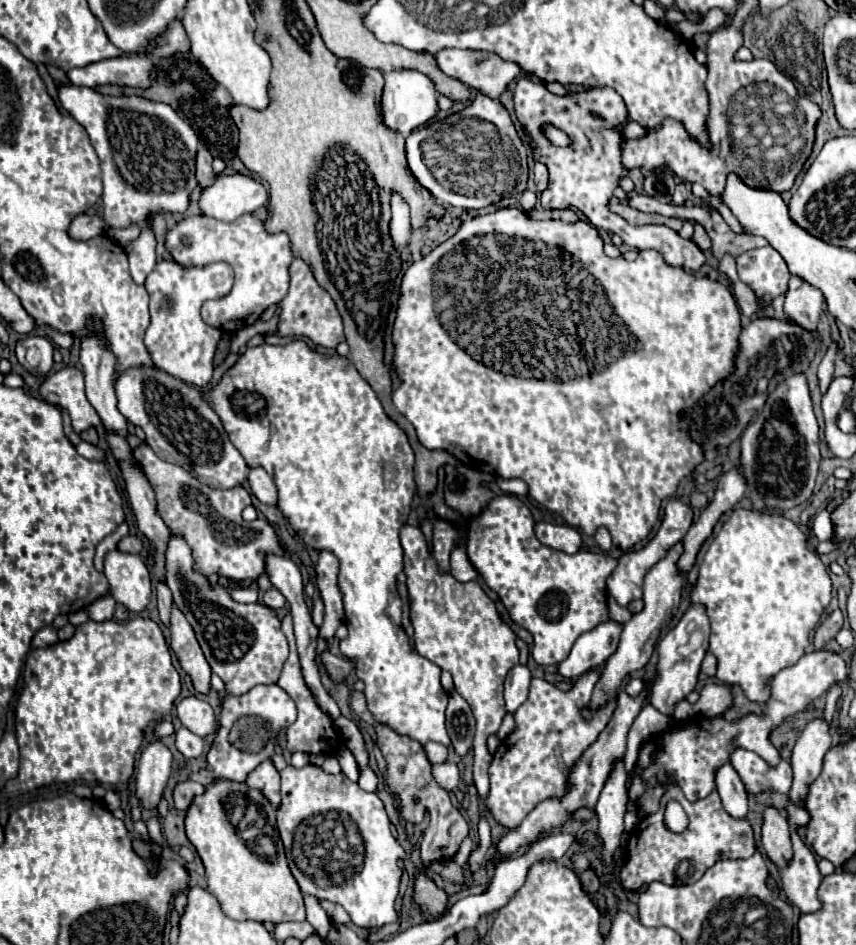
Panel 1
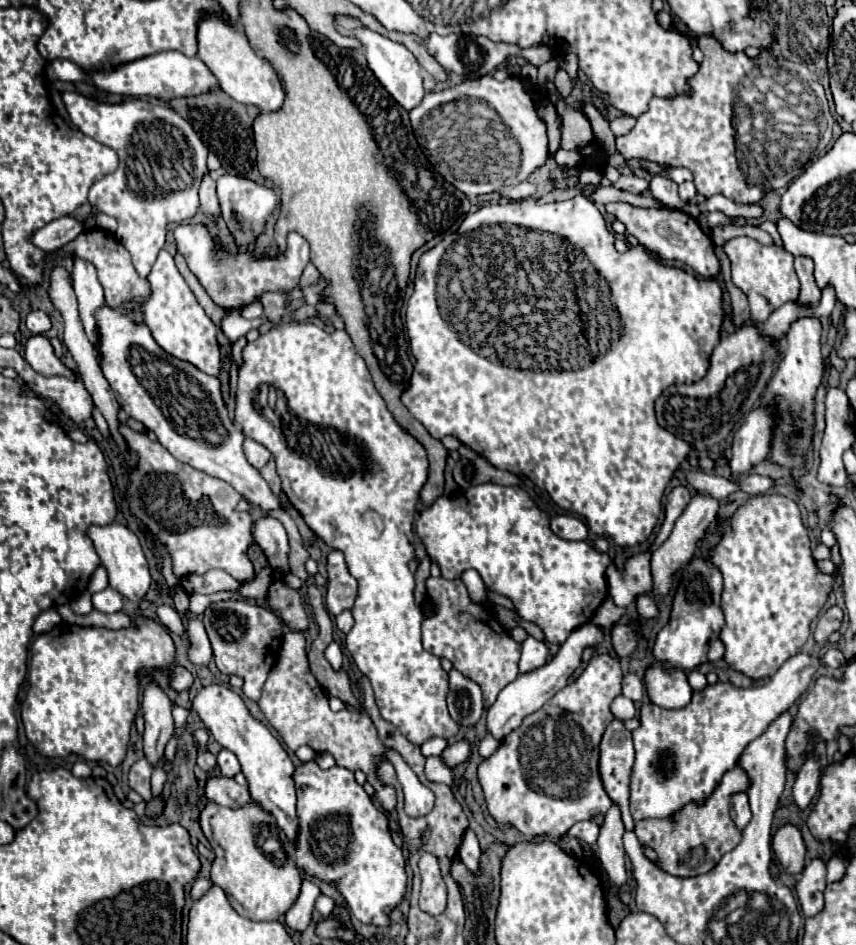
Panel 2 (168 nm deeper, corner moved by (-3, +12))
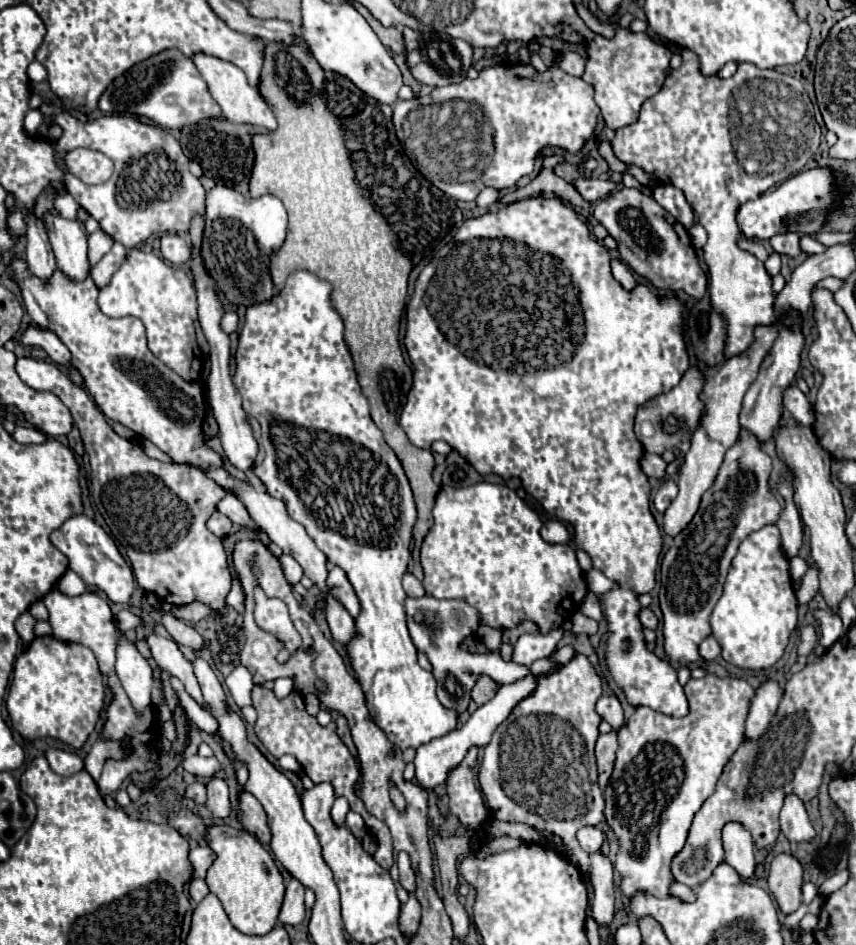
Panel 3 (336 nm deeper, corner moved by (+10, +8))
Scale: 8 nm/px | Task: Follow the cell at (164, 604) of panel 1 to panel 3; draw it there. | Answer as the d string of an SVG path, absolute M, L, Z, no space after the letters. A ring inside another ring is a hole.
M154 632L147 637L147 642L152 650L154 662L168 674L180 678L180 682L186 686L186 692L202 706L202 694L198 688L198 680L194 676L194 666L180 652L178 644L172 639L159 636Z

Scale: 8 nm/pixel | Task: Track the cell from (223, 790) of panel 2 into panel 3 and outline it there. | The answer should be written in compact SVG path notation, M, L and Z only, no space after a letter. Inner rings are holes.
M244 790L238 794L238 816L236 816L236 820L242 824L244 830L258 836L258 840L262 844L270 842L270 830L266 828L266 812L264 812L262 804L258 804L258 800L254 800L254 796L244 792Z

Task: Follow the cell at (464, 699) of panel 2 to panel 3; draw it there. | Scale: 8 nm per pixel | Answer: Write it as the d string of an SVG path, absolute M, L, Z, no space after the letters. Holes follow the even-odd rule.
M431 596L422 598L406 598L406 616L408 616L408 630L410 638L420 652L428 656L432 662L432 672L436 676L436 696L440 704L448 710L454 710L456 714L466 712L470 704L470 690L474 686L474 680L478 674L490 674L494 680L502 684L510 684L522 676L528 676L528 668L518 668L518 664L504 662L500 658L498 666L498 656L474 656L470 652L458 650L458 644L474 634L480 626L480 616L474 606L470 606L466 600L456 598L456 600L436 600Z

